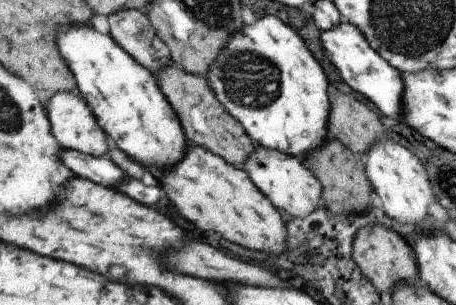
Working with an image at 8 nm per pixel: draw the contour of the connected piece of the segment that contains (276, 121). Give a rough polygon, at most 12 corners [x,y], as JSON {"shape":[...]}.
{"shape":[[264,16],[208,70],[257,146],[303,160],[326,142],[325,72]]}

